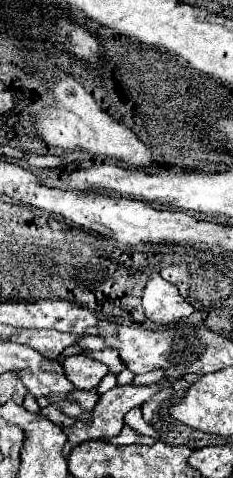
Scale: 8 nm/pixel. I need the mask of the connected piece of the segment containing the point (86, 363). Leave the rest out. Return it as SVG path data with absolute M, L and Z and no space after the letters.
M79 354L79 356L69 356L63 360L63 368L65 368L65 376L79 388L79 390L93 390L97 388L97 384L101 382L101 378L109 372L105 364Z

